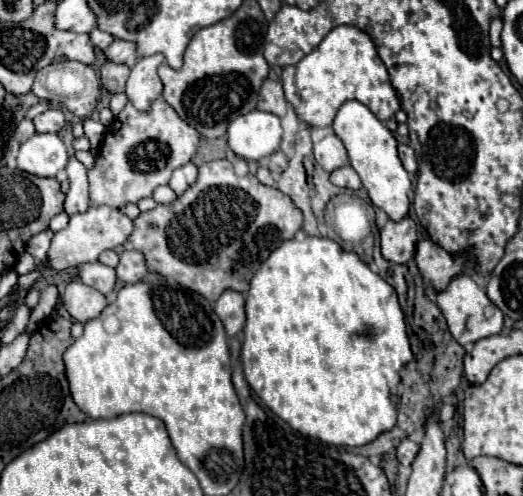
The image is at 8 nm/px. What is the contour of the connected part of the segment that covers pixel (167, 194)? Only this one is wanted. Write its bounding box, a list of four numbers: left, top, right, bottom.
[152,186,176,204]

